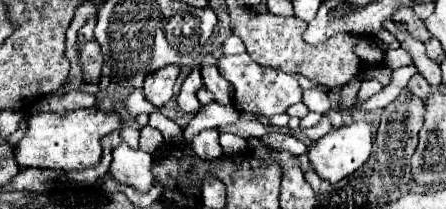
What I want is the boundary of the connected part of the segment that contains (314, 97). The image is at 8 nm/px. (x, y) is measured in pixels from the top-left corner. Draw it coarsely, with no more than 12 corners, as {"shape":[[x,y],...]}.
{"shape":[[320,86],[304,90],[302,102],[310,112],[330,108],[328,94]]}

